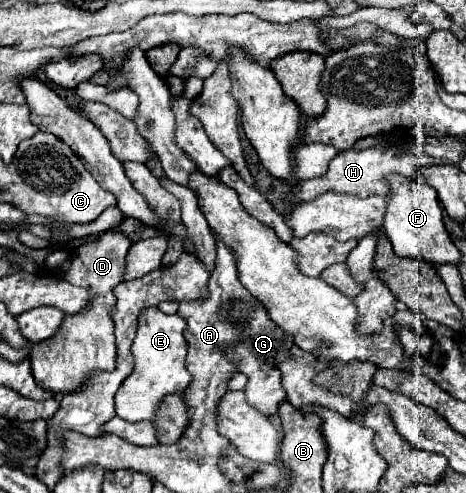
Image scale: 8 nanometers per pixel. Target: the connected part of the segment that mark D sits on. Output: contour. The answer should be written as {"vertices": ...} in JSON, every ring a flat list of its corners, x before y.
{"vertices":[[109,229,97,235,97,239,83,243,71,251,73,253,71,269,63,277,73,285,91,289,91,307,87,307,79,315,65,317,61,329,53,337,41,341,39,347,35,347,35,353,31,355,31,369,37,385,43,387,45,391,51,391,53,395,75,393,83,389,83,385,93,373,113,371,117,367,115,363,117,351,115,351,115,335,113,335,115,323,111,319,111,311,117,303,113,289,119,283,123,283,125,261,131,245,133,241,125,233,117,229]]}

